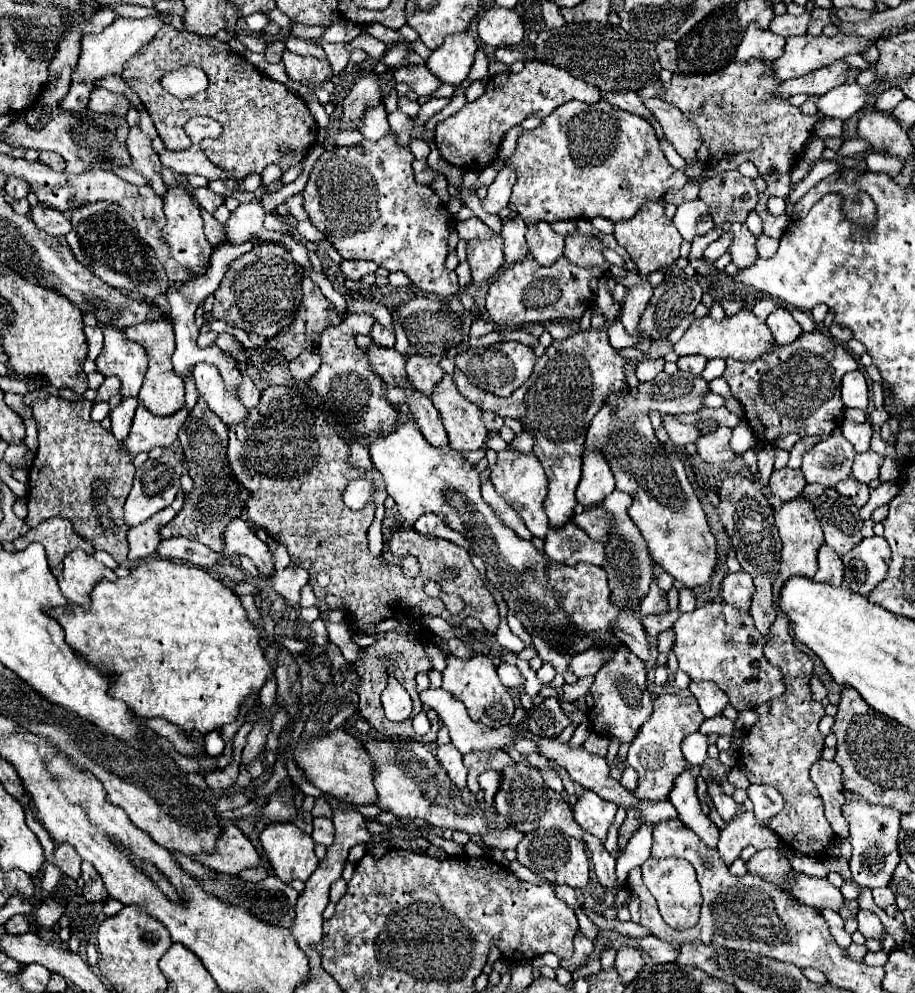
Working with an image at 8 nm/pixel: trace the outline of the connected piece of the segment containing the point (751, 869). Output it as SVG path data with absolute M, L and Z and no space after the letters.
M769 848L769 850L755 852L747 860L747 872L783 888L783 884L779 884L779 880L783 880L783 876L787 876L787 872L793 872L793 868L787 858L783 858L777 850Z

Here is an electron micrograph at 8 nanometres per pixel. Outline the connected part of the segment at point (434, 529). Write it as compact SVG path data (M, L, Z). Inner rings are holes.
M423 514L417 522L415 522L415 530L419 534L429 534L429 536L439 536L439 538L445 538L465 550L469 550L469 542L465 538L461 538L459 532L451 530L447 524L443 524L443 520L437 516L437 514Z

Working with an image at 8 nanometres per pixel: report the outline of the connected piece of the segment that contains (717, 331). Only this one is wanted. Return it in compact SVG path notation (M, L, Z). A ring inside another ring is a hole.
M749 308L739 310L735 316L725 318L723 322L713 322L709 316L705 316L701 322L693 322L685 336L675 344L675 354L677 356L685 356L685 354L701 354L705 358L735 358L741 362L751 362L761 358L769 346L777 346L771 330L767 328L767 324L763 320L759 320Z

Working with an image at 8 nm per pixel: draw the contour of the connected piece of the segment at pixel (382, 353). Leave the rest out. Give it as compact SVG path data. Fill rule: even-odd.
M371 344L367 348L369 364L373 372L383 378L385 384L391 386L403 386L407 382L407 372L405 372L405 356L401 356L395 348L379 348Z

